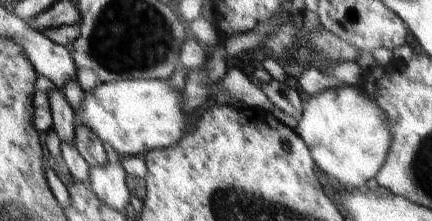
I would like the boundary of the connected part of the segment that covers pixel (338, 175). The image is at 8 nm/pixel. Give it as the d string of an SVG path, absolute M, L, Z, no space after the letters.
M342 84L341 87L325 89L312 97L305 96L303 114L294 131L309 148L323 178L335 182L339 188L363 190L366 188L366 182L376 178L381 165L385 162L392 139L388 126L389 122L384 120L380 106L363 92L363 88Z

